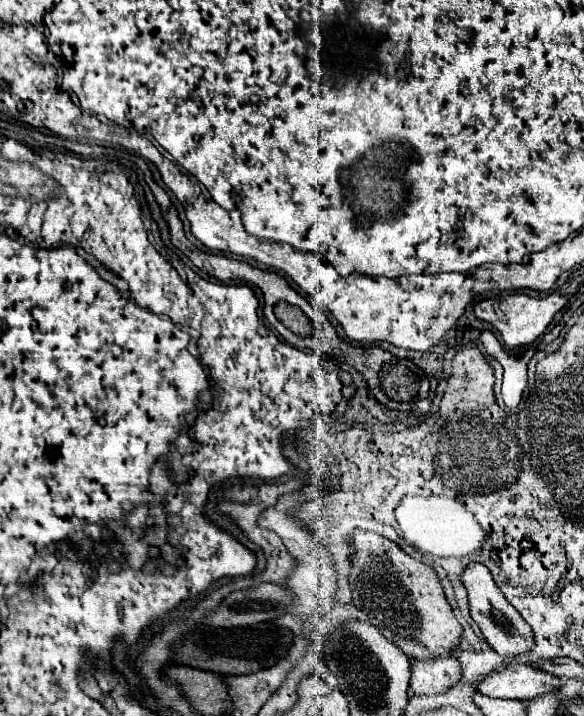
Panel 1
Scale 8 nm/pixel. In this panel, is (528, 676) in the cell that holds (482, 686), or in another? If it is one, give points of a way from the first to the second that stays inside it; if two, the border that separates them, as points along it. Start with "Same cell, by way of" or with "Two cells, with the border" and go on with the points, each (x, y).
Same cell, by way of (505, 680)

